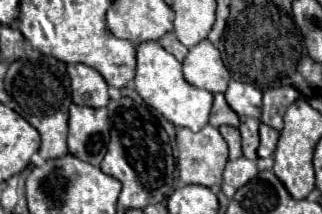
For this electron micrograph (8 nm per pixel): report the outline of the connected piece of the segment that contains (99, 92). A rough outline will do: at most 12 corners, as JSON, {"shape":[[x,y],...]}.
{"shape":[[82,63],[68,65],[72,101],[106,107],[104,77]]}

